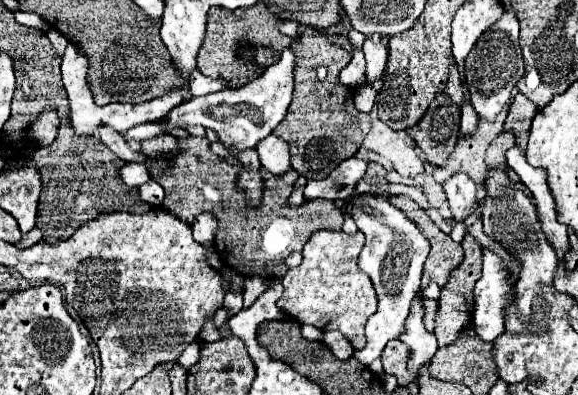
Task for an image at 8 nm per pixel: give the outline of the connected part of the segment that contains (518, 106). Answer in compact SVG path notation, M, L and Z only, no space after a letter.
M521 92L515 94L513 104L509 108L507 120L505 120L505 130L511 130L517 138L517 146L525 148L527 140L529 140L529 128L531 128L531 120L537 112L537 106L527 100L527 96L523 96Z

